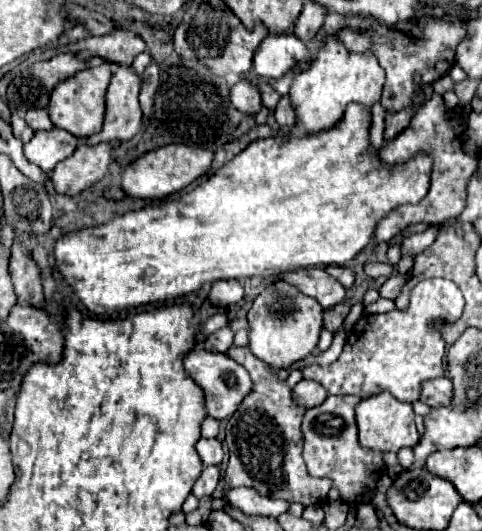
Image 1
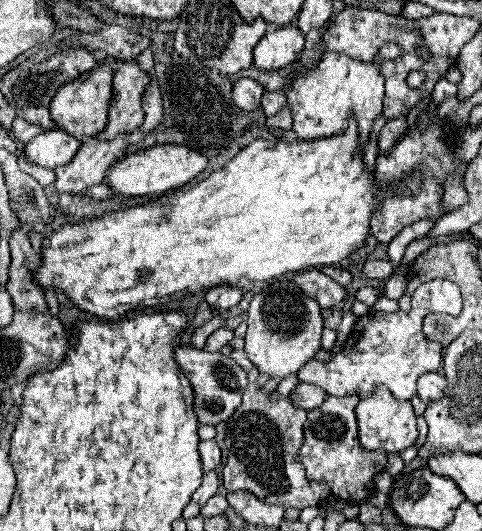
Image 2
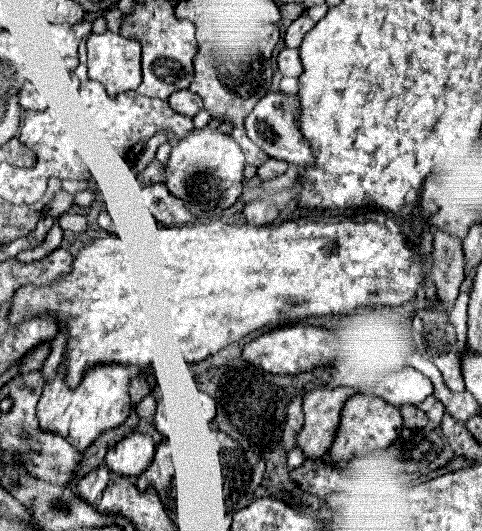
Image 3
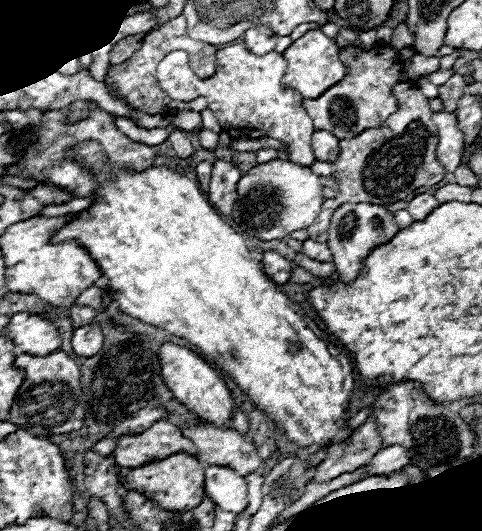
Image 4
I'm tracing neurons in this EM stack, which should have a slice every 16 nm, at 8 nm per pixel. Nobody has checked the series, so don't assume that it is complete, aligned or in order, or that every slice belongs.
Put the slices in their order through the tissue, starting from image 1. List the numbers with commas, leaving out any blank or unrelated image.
1, 3, 4, 2

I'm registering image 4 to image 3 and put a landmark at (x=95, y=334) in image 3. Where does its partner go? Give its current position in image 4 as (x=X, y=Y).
(x=104, y=228)

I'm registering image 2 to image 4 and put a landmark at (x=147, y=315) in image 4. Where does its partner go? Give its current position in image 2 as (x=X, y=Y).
(x=241, y=159)

